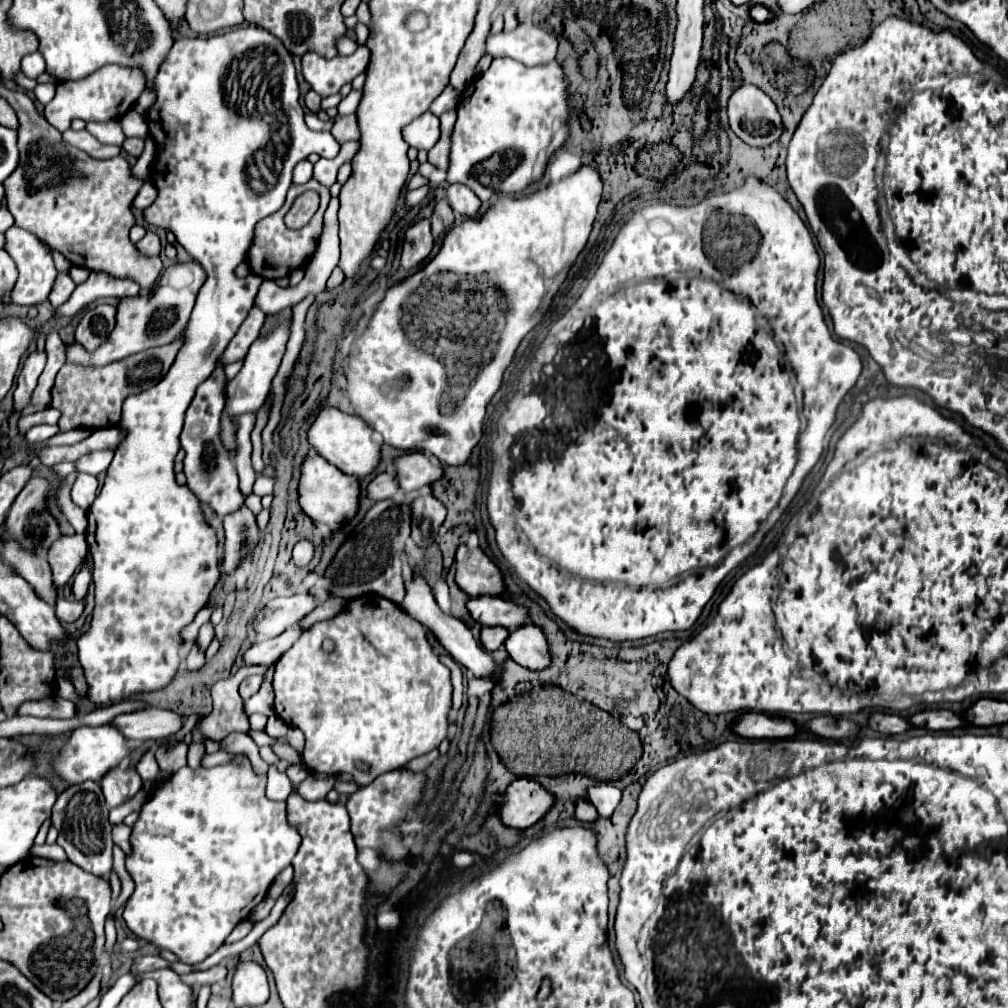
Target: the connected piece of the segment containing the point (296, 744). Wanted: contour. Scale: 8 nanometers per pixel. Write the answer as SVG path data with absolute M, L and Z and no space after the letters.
M288 728L288 734L286 734L286 740L288 744L298 752L298 756L302 758L302 748L304 748L304 734L298 730L298 728Z

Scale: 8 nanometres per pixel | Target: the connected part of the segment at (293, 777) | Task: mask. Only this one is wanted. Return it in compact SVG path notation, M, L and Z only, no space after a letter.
M297 763L290 765L287 768L286 774L292 783L292 791L297 792L296 787L298 786L298 784L300 784L303 780L305 780L308 777L310 771L305 764Z

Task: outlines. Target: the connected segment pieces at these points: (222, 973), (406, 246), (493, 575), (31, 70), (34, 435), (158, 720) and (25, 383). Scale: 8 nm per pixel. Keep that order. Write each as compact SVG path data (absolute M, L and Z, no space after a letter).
M218 964L218 966L210 968L210 970L204 970L204 972L190 972L190 974L182 976L182 980L188 986L190 984L200 984L200 986L204 986L204 984L216 984L216 982L220 982L224 978L226 978L226 968L222 964Z
M422 218L414 226L410 226L404 232L404 244L402 244L402 268L412 271L420 266L432 252L434 238L430 234L430 220Z
M460 546L456 552L456 584L468 596L498 596L504 592L500 570L482 550L468 550Z
M32 52L30 56L24 56L22 58L22 72L28 76L28 78L36 78L38 74L42 74L46 70L46 64L44 64L44 58L40 52Z
M36 425L28 430L28 434L26 434L25 440L28 443L34 443L46 440L59 433L60 430L58 428L58 425Z
M142 708L136 712L118 714L110 724L118 728L124 738L160 740L164 736L178 732L184 726L184 720L186 720L184 716L170 710Z
M32 350L26 356L26 360L18 372L18 386L14 390L16 412L20 412L30 402L30 396L38 384L38 376L42 374L44 364L46 364L46 352L44 350Z

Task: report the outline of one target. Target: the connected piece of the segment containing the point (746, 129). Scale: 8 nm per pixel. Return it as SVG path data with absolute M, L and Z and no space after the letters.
M752 84L738 86L728 98L728 122L740 140L756 148L776 142L782 134L778 108Z

